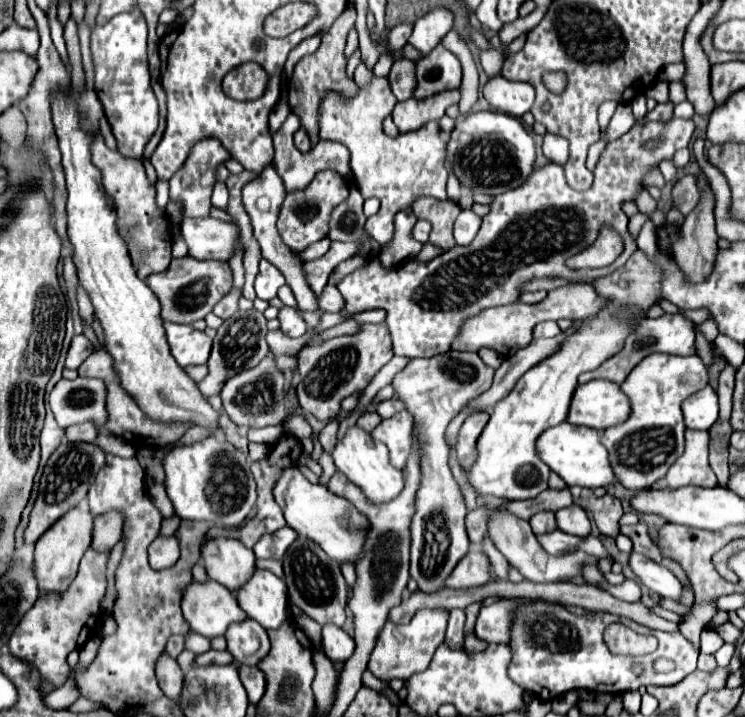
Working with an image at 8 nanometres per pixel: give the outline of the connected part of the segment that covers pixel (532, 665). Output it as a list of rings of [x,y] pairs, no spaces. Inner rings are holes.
[[[535,600],[535,604],[523,604],[523,608],[519,608],[521,612],[515,614],[515,628],[511,630],[511,664],[509,664],[509,678],[519,684],[523,690],[533,692],[539,700],[553,700],[555,696],[561,696],[569,690],[591,690],[591,692],[607,692],[607,694],[619,694],[619,692],[627,692],[627,690],[637,690],[639,686],[671,686],[677,684],[679,680],[683,680],[685,676],[689,676],[691,672],[695,672],[697,668],[697,650],[693,648],[693,644],[681,634],[681,632],[661,632],[661,630],[651,630],[645,628],[637,622],[633,622],[631,618],[623,618],[623,616],[615,616],[615,614],[607,614],[607,612],[599,612],[599,610],[591,610],[595,612],[595,616],[587,618],[587,616],[575,616],[573,612],[567,612],[567,608],[563,604],[555,604],[549,600]],[[611,622],[623,622],[625,626],[633,628],[635,632],[641,634],[653,634],[659,640],[659,648],[645,656],[645,658],[635,658],[635,656],[613,656],[603,640],[603,630],[607,628],[607,624]],[[655,658],[669,658],[677,664],[677,668],[671,674],[657,674],[653,670],[653,662]],[[635,664],[645,666],[645,672],[635,674],[633,666]]]

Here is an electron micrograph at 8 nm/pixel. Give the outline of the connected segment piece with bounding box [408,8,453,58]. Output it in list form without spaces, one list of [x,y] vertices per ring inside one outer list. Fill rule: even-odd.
[[[433,8],[415,22],[415,28],[408,43],[413,44],[423,58],[443,40],[443,36],[451,28],[453,28],[453,12],[449,8]]]

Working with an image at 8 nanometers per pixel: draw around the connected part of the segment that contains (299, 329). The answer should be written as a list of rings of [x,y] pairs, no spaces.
[[[283,306],[279,310],[279,322],[281,322],[281,330],[287,334],[287,336],[303,336],[307,332],[307,324],[305,320],[301,318],[301,314],[295,310],[295,308],[289,308],[289,306]]]

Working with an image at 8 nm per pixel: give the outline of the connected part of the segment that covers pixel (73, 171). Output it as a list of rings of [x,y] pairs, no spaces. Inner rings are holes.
[[[57,96],[53,100],[53,122],[55,122],[55,132],[59,138],[59,148],[63,154],[63,170],[67,178],[67,214],[69,214],[69,242],[75,248],[73,262],[77,266],[77,276],[81,286],[89,292],[89,298],[95,308],[95,316],[101,320],[103,332],[105,332],[105,350],[113,356],[115,360],[115,370],[121,378],[121,386],[135,398],[135,402],[145,410],[145,414],[153,420],[159,422],[187,422],[193,420],[197,426],[207,426],[207,428],[217,428],[217,412],[209,406],[209,402],[203,398],[199,392],[197,384],[187,376],[187,372],[175,362],[175,358],[169,352],[169,344],[165,338],[165,328],[161,320],[161,306],[157,296],[151,292],[151,288],[137,278],[129,252],[125,242],[115,230],[115,206],[113,200],[105,194],[101,186],[101,172],[91,164],[91,134],[87,134],[81,128],[79,122],[79,112],[77,112],[77,96]]]

